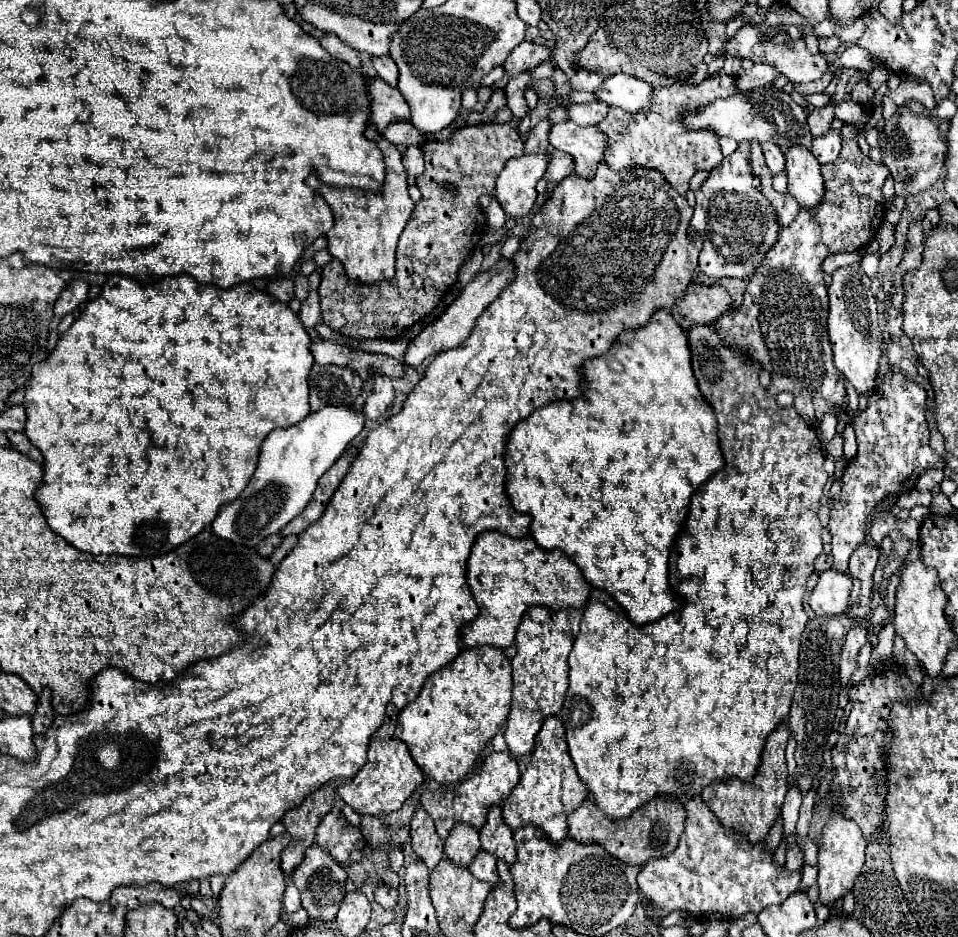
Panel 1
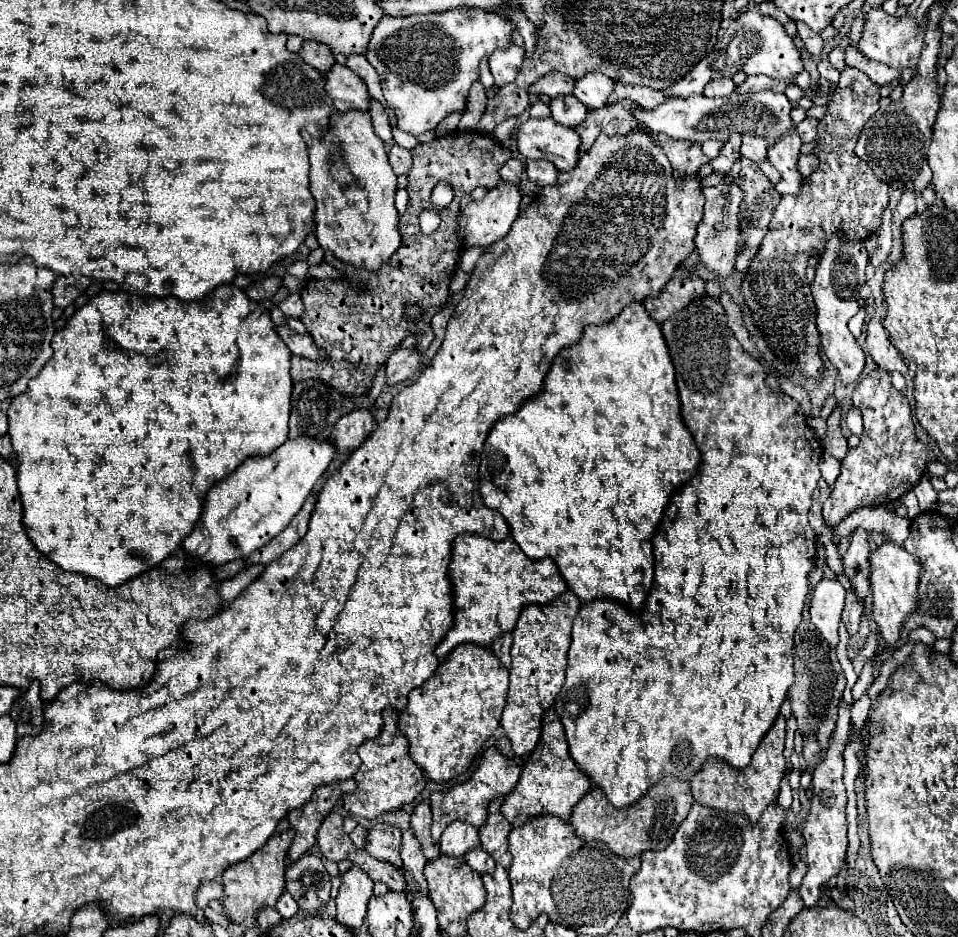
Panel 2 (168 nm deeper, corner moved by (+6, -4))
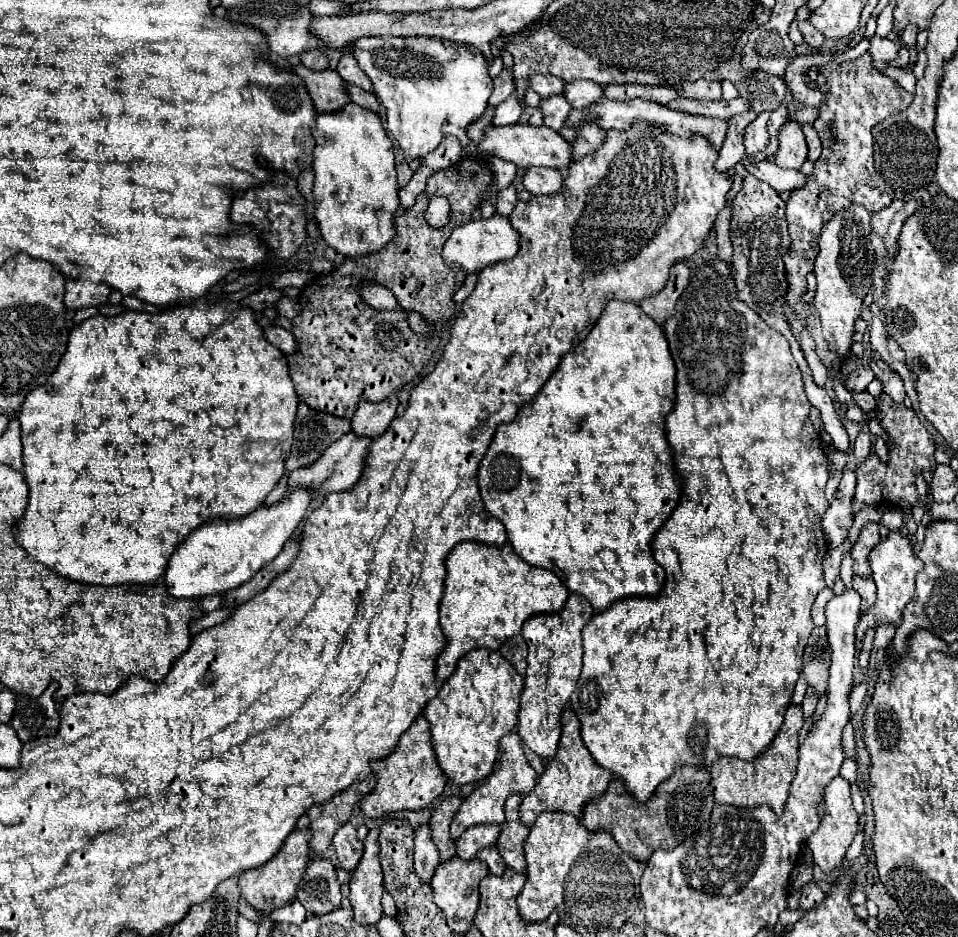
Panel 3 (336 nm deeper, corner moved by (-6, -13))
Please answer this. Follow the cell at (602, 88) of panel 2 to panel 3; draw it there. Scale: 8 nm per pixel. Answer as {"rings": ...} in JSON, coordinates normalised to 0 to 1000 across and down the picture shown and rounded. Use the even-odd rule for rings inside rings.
{"rings":[[[600,85],[590,92],[590,105],[598,115],[615,115],[629,105],[629,92],[615,85]]]}

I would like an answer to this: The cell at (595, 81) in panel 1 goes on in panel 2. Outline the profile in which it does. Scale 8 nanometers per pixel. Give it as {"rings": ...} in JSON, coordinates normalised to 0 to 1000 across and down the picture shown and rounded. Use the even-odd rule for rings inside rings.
{"rings":[[[575,76],[569,82],[565,82],[561,89],[556,89],[554,97],[561,101],[579,104],[579,101],[594,101],[598,97],[598,93],[600,93],[600,86],[596,82]]]}

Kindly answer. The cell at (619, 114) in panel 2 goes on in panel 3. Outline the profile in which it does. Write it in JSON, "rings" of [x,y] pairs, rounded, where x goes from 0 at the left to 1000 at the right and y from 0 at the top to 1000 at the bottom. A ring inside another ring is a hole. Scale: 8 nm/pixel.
{"rings":[[[625,132],[606,134],[602,149],[598,152],[598,169],[604,171],[604,169],[621,162],[627,156],[627,152],[632,149],[632,143],[634,141],[629,141],[629,137],[625,137]]]}

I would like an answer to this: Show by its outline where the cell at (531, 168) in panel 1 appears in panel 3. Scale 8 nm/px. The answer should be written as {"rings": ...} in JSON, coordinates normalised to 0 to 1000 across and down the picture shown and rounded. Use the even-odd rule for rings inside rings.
{"rings":[[[515,228],[513,233],[502,233],[502,235],[494,235],[490,239],[477,241],[462,263],[462,275],[467,282],[481,284],[487,290],[498,290],[517,280],[535,275],[540,267],[542,267],[542,248],[538,248],[538,243],[533,243],[531,231]]]}

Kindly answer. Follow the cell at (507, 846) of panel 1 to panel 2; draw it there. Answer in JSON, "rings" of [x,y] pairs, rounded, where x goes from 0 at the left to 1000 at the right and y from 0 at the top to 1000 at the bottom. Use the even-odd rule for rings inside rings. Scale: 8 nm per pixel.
{"rings":[[[519,851],[510,857],[510,872],[508,872],[506,880],[500,883],[500,893],[502,893],[502,904],[517,917],[517,921],[531,927],[533,910],[529,908],[529,893],[531,893],[533,880],[523,870],[523,857],[525,857],[523,851]]]}

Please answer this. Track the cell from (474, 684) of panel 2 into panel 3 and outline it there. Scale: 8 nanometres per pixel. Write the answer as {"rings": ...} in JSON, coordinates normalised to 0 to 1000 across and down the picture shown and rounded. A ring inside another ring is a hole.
{"rings":[[[492,694],[487,696],[479,707],[475,717],[462,728],[458,741],[446,749],[442,764],[446,766],[450,775],[450,792],[456,807],[458,818],[462,820],[462,826],[473,837],[490,837],[504,832],[513,826],[515,813],[519,809],[521,790],[535,779],[540,773],[540,760],[542,760],[542,745],[546,739],[546,724],[540,719],[540,715],[521,698],[513,694]]]}

